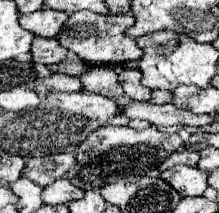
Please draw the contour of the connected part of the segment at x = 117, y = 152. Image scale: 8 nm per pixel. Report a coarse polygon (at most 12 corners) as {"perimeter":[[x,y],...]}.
{"perimeter":[[102,126],[66,178],[96,190],[144,176],[184,144],[156,126]]}

